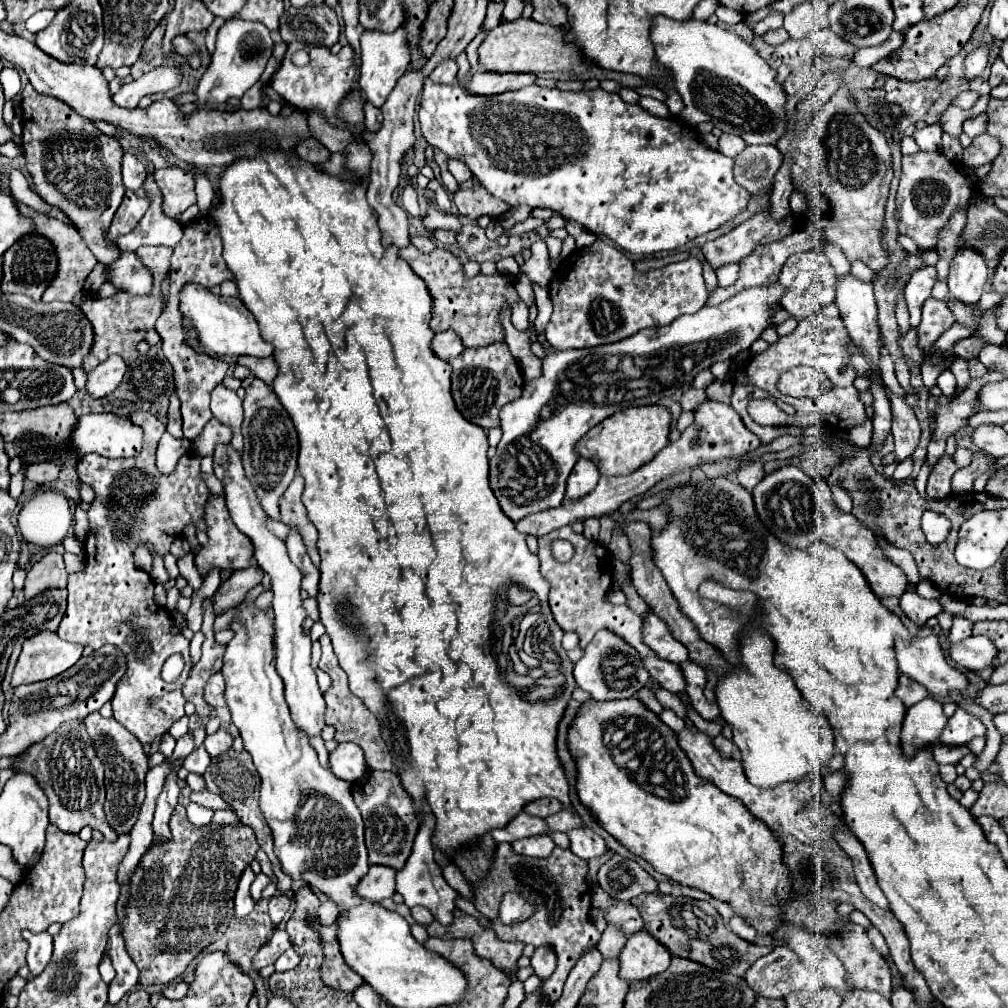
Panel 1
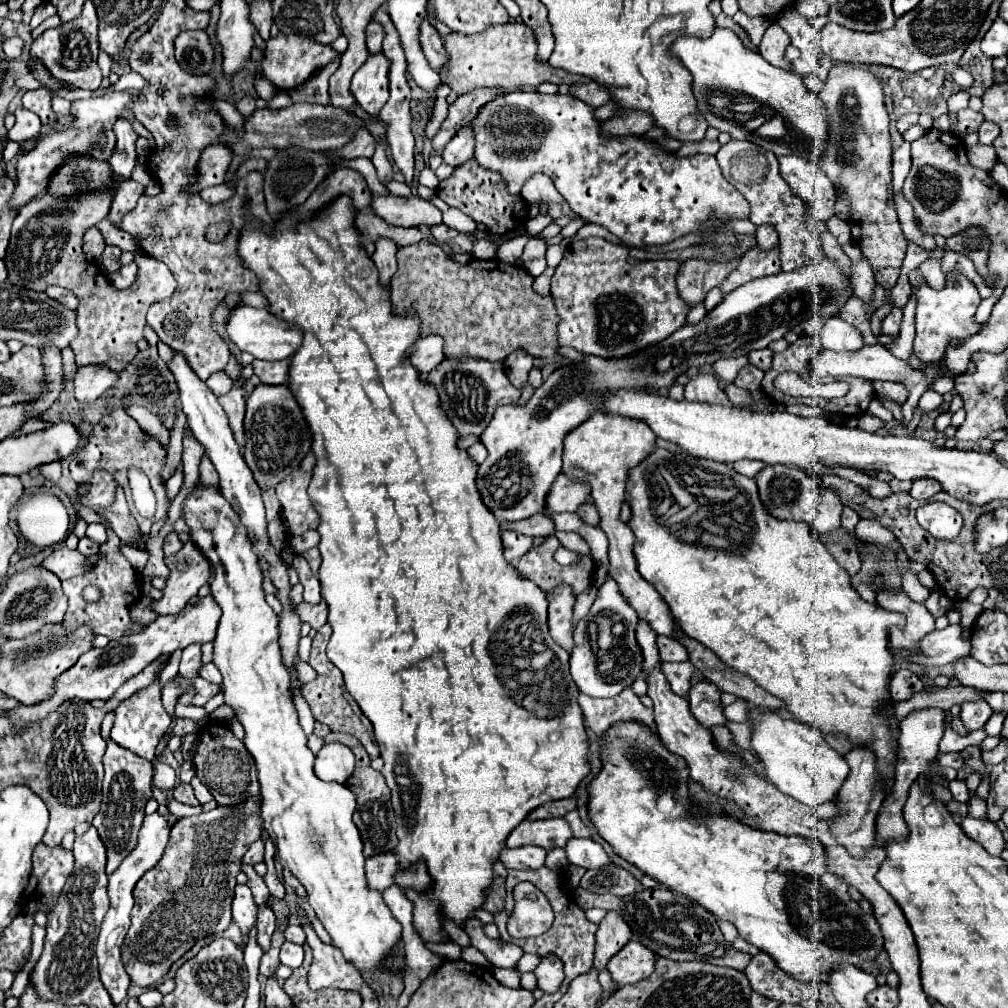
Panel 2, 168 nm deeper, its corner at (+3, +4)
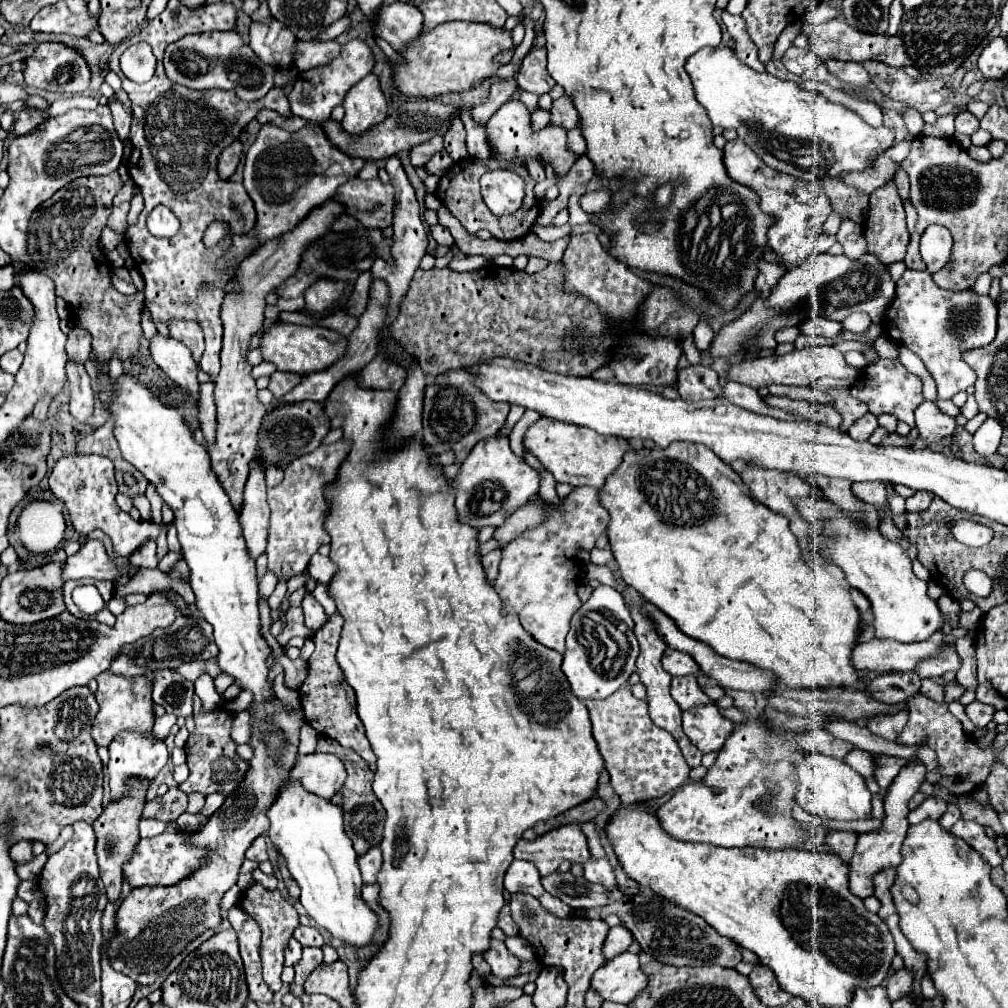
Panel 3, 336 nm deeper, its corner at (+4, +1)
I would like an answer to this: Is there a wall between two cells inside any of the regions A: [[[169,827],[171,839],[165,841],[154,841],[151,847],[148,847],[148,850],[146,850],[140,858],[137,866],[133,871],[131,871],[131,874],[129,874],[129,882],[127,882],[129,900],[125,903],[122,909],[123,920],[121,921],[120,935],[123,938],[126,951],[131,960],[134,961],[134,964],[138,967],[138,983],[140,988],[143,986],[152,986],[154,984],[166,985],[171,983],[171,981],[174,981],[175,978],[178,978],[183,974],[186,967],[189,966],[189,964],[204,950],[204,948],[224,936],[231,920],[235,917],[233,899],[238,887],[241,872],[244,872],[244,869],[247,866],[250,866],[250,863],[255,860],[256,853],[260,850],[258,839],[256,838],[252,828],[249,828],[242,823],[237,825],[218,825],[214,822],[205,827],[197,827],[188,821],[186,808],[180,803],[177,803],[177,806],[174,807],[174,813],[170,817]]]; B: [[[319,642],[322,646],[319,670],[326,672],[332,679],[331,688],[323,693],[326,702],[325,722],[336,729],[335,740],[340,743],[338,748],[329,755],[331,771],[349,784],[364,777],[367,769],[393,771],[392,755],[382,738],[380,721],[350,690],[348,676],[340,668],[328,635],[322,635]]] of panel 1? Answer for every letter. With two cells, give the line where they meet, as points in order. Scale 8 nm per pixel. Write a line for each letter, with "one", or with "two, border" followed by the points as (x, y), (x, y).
A: one
B: two, border (340, 743), (353, 741), (363, 751), (367, 768)

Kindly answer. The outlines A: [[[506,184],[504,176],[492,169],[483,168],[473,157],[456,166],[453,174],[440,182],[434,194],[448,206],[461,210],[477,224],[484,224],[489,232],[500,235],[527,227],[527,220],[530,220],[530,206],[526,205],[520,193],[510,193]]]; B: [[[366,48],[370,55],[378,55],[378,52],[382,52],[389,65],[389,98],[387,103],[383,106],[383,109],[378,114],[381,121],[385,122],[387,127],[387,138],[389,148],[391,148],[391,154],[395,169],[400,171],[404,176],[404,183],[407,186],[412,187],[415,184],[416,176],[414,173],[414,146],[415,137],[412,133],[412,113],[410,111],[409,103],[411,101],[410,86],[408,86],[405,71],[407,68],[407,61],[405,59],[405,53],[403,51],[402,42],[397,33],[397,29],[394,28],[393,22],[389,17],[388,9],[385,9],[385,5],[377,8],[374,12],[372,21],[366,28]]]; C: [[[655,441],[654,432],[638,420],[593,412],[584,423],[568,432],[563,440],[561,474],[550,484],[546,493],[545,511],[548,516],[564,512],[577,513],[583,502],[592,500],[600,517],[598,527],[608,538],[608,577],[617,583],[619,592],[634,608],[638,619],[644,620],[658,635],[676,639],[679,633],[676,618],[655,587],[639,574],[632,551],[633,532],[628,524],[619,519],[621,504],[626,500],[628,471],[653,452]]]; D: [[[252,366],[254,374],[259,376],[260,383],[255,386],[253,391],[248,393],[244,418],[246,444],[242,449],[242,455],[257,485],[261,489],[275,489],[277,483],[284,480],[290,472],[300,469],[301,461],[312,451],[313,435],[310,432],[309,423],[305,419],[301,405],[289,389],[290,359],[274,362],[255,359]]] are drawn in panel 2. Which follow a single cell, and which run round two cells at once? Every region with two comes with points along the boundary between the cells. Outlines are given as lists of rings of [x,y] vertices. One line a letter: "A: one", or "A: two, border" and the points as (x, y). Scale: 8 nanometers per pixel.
A: one
B: two, border (372, 21), (381, 27), (381, 51)
C: two, border (561, 474), (572, 478), (576, 482), (583, 482), (589, 488), (590, 498)
D: two, border (260, 383), (272, 386), (278, 386), (282, 383), (287, 385)

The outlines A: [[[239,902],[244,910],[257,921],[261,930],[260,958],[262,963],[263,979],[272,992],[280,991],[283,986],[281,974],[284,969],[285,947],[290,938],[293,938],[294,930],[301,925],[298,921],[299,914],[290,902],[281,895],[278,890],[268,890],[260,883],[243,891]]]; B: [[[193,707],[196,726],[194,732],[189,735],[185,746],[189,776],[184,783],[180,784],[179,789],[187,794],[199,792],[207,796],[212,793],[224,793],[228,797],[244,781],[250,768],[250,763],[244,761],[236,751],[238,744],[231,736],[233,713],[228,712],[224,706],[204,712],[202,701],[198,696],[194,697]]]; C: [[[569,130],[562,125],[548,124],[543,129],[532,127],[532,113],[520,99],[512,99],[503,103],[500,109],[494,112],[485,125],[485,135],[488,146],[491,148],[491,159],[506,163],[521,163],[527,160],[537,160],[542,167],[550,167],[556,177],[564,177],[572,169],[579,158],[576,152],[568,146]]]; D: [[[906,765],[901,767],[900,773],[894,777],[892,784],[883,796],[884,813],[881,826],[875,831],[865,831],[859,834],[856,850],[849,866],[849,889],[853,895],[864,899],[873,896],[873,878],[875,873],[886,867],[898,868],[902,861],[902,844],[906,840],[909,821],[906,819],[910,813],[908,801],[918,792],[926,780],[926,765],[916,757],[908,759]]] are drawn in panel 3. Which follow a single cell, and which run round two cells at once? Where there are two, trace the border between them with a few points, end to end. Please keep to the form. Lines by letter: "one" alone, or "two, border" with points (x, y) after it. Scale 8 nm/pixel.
A: one
B: one
C: one
D: one

